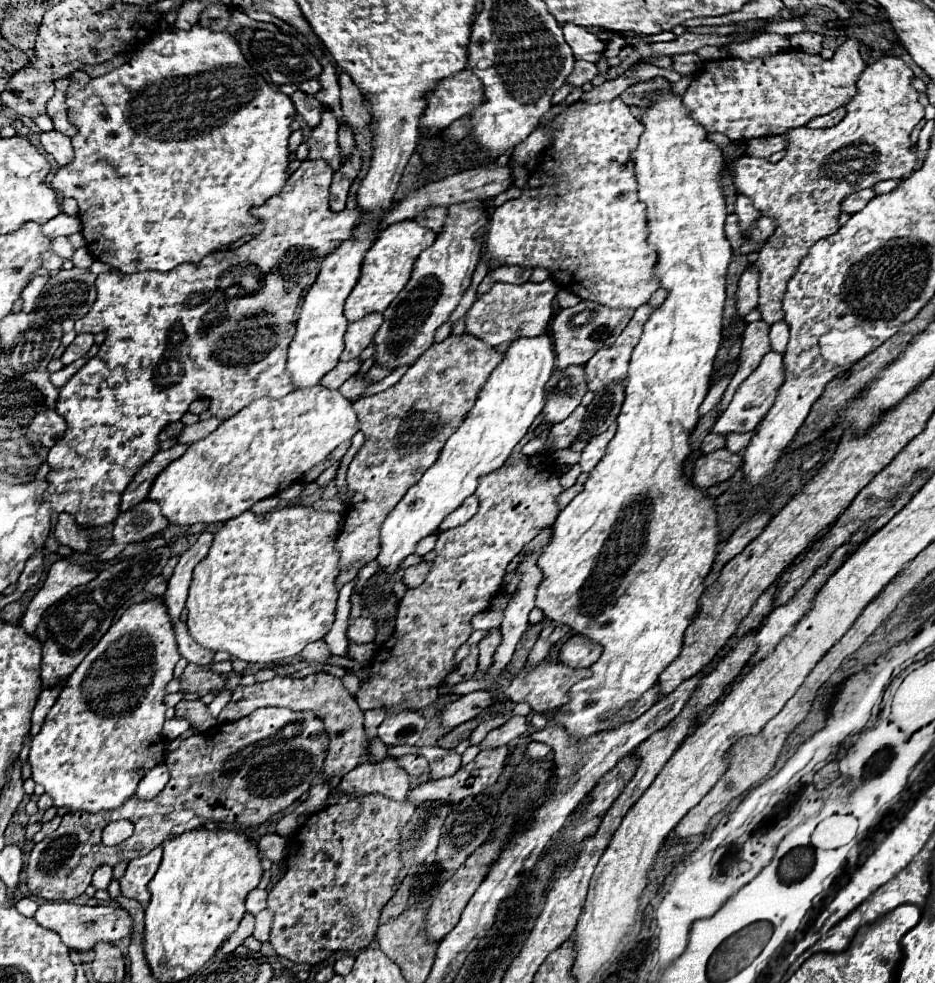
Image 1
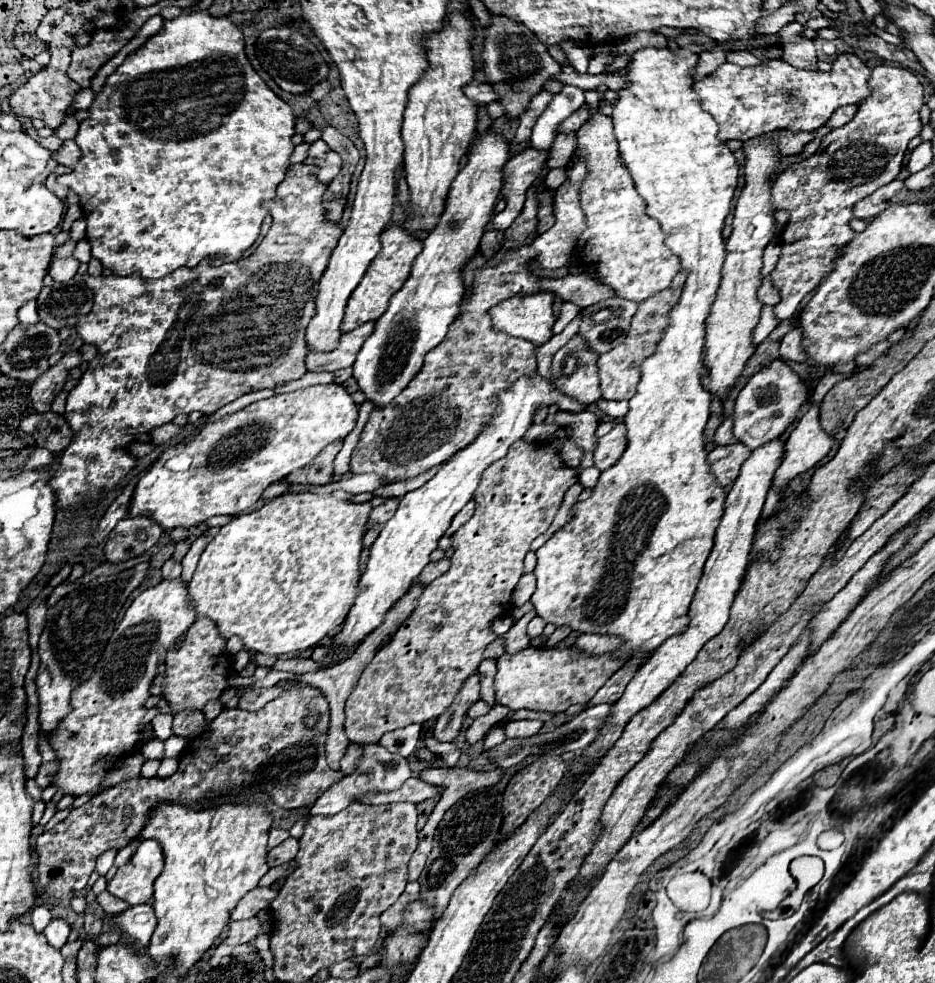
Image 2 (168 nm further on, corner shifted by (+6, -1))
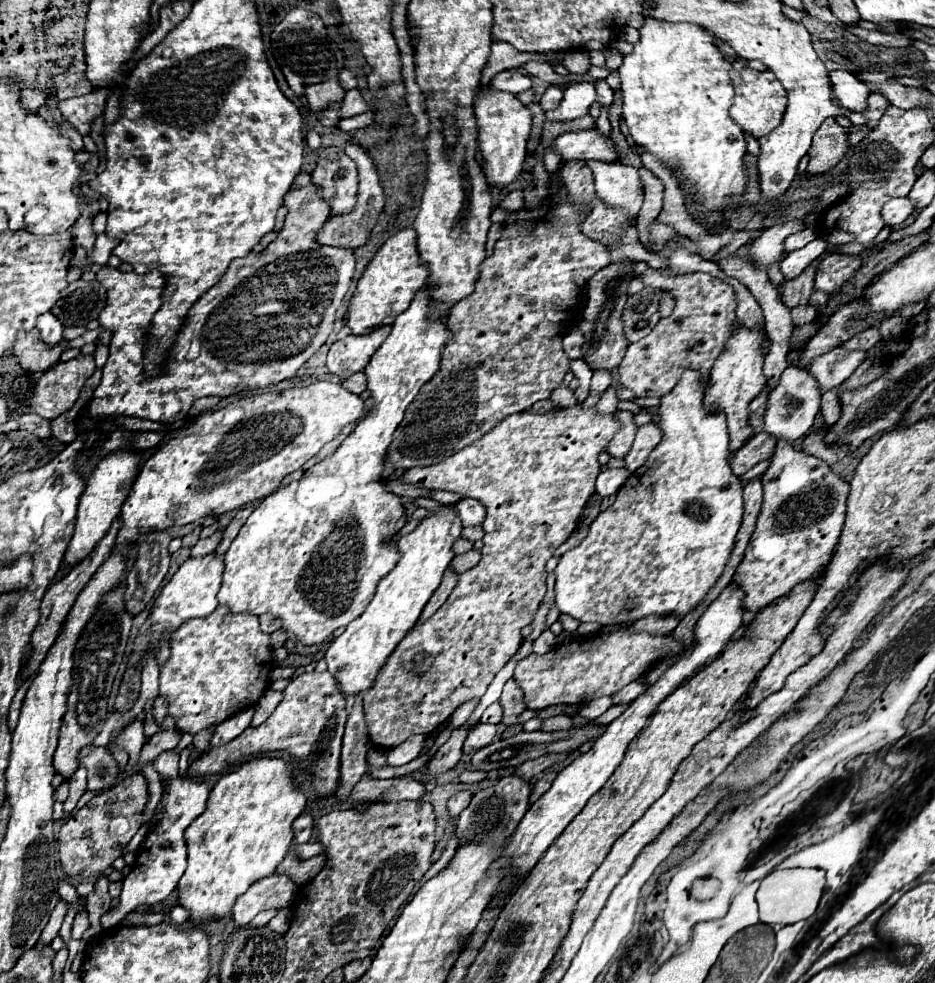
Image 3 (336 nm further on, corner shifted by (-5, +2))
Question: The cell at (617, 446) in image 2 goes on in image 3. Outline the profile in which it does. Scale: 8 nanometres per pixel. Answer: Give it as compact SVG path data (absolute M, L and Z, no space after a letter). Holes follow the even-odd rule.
M650 423L650 425L642 425L636 433L636 439L634 439L634 445L630 449L630 453L626 455L626 469L628 471L636 471L638 467L642 467L644 459L648 459L648 455L654 451L654 447L658 447L662 439L662 431L656 423Z

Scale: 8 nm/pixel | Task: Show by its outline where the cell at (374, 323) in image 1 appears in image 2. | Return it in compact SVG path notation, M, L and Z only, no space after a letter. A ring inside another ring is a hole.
M365 322L363 326L357 326L351 332L341 334L339 346L333 352L323 352L319 354L319 360L311 360L311 352L307 356L307 370L327 370L327 372L335 372L339 368L347 368L353 366L363 342L369 338L369 334L373 332L373 322Z

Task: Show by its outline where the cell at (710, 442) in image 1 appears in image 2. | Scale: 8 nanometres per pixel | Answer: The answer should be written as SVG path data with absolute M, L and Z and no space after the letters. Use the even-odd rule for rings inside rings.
M727 418L727 420L723 420L723 424L717 428L717 432L715 432L715 444L719 446L725 446L725 444L733 444L733 442L737 442L735 438L733 438L733 434L731 434L731 418Z

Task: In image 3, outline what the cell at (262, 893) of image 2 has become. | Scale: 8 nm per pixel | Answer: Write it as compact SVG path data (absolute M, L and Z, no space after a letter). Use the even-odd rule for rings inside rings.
M272 873L268 877L262 877L260 881L254 881L250 889L236 899L232 917L238 925L248 925L264 909L290 907L294 903L296 891L298 887L290 881L288 875Z

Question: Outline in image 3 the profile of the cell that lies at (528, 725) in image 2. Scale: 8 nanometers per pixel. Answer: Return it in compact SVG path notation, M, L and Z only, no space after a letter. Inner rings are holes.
M556 715L556 717L550 717L550 719L544 721L542 731L562 731L562 729L568 729L568 727L574 727L572 717L568 717L568 715Z

